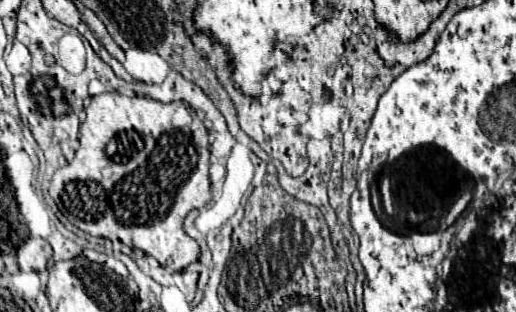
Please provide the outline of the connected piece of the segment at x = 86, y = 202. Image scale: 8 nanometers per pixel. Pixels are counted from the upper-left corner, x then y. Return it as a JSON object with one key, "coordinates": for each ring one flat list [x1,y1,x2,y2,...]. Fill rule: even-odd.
{"coordinates":[[102,93,92,97,90,105,86,107,86,121,80,125,80,147,74,149,63,149,66,164,60,166,55,171,51,178,50,186,48,187,49,196,54,199,54,203,58,205,60,213,72,223,76,225,80,231,88,233,88,235,96,235,96,237,118,237,124,245,132,247,132,249,140,249,142,253,158,259,158,263,170,271,182,271,184,267,188,267,190,263,198,261,200,257,200,247,198,243,188,237,184,233,184,217,198,207,204,207,212,201,212,189,210,189,210,177,208,177,208,169,210,169,210,143,208,143,208,131,204,127,204,123,196,117,196,113,188,107,184,101,174,101,174,103,160,103,156,99,148,99,148,97,124,97,120,93]]}

